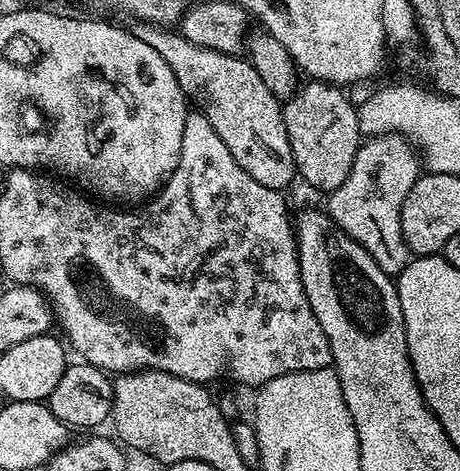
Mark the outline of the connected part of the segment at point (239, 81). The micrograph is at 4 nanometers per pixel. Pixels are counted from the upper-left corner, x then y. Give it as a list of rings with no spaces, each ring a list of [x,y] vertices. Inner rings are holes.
[[[141,20],[135,21],[131,25],[130,31],[142,38],[146,46],[154,46],[162,58],[174,70],[174,78],[178,78],[178,86],[184,91],[185,97],[199,110],[201,114],[214,126],[214,131],[218,133],[218,138],[226,142],[226,150],[234,154],[234,162],[254,178],[254,182],[262,182],[262,186],[277,190],[287,189],[287,184],[297,179],[296,163],[294,154],[290,150],[290,138],[286,134],[284,125],[284,110],[281,101],[276,99],[276,95],[262,82],[262,77],[258,75],[258,70],[243,55],[222,54],[218,50],[210,50],[206,46],[194,46],[186,37],[181,36],[179,31],[160,28],[157,24],[147,24]]]

